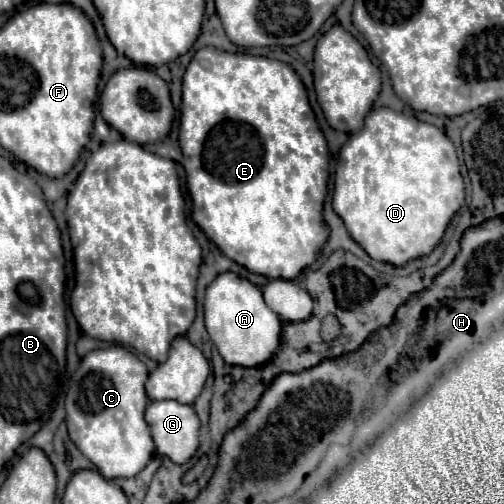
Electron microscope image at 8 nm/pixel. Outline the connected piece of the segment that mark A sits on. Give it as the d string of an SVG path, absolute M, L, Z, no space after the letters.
M232 272L216 276L216 280L206 288L204 316L208 336L226 364L236 364L242 368L262 366L280 348L282 320L270 312L270 308L266 308L258 286Z

